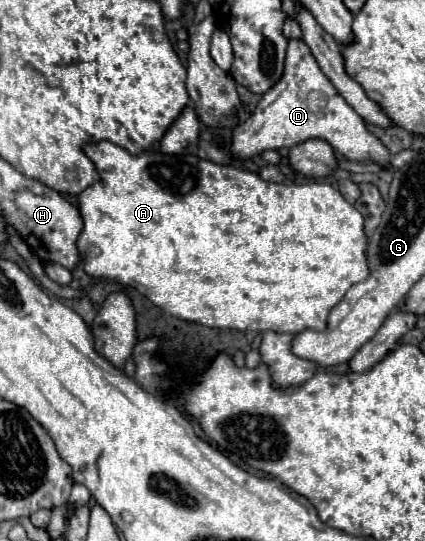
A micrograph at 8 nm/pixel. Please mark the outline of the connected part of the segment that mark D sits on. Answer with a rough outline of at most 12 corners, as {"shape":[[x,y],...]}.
{"shape":[[303,39],[233,131],[233,155],[325,139],[391,171],[389,149]]}

